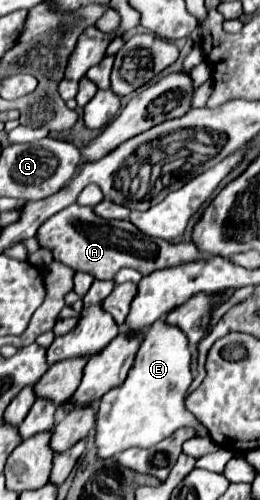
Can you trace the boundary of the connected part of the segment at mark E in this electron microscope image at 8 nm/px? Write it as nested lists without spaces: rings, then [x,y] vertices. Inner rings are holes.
[[[160,319],[144,331],[126,381],[100,399],[96,413],[98,457],[110,459],[130,447],[152,447],[180,427],[192,427],[198,437],[208,435],[202,421],[198,421],[196,415],[192,415],[184,405],[188,387],[192,383],[190,359],[192,353],[188,349],[188,339],[182,331],[178,331],[178,327]]]

